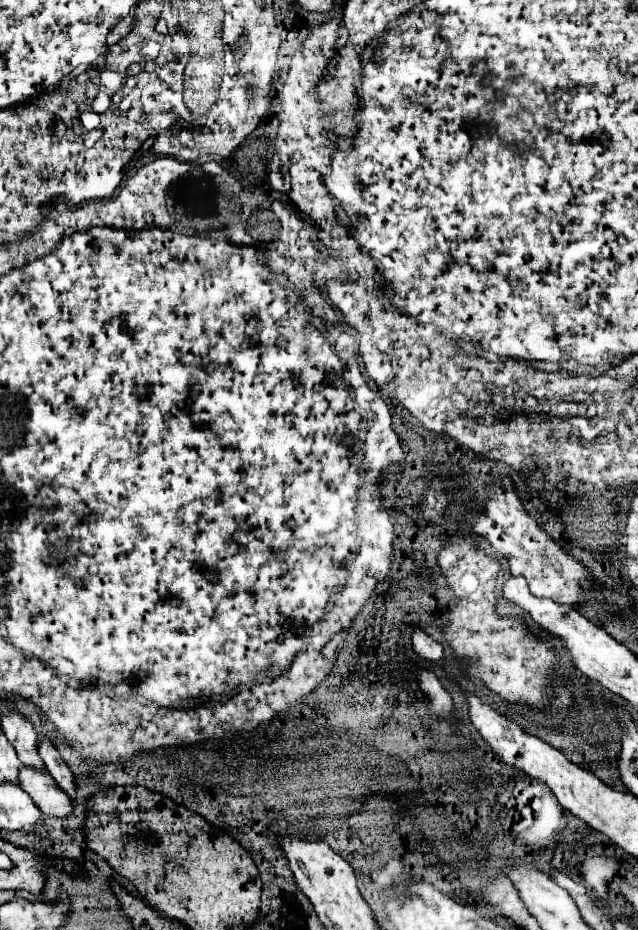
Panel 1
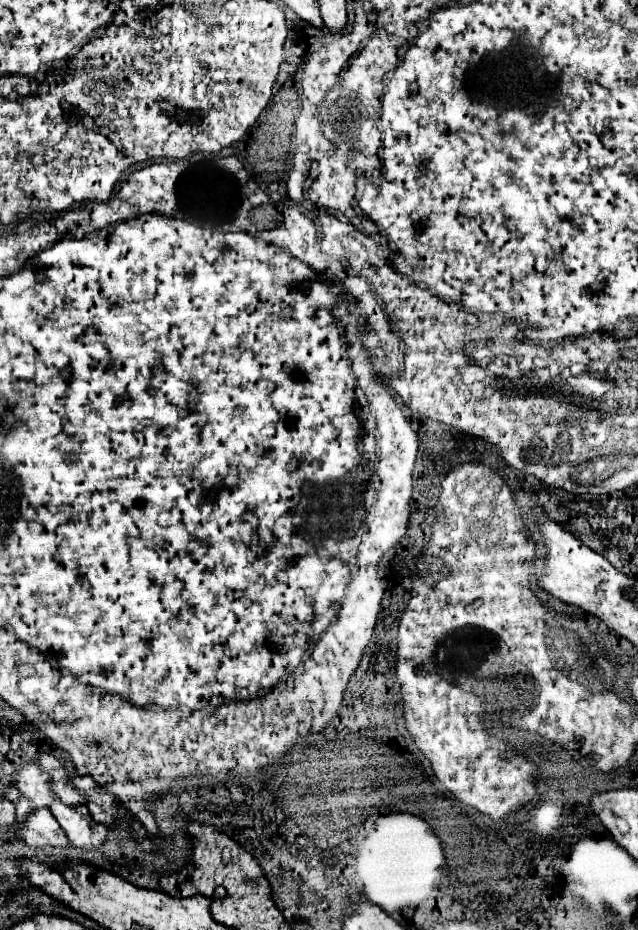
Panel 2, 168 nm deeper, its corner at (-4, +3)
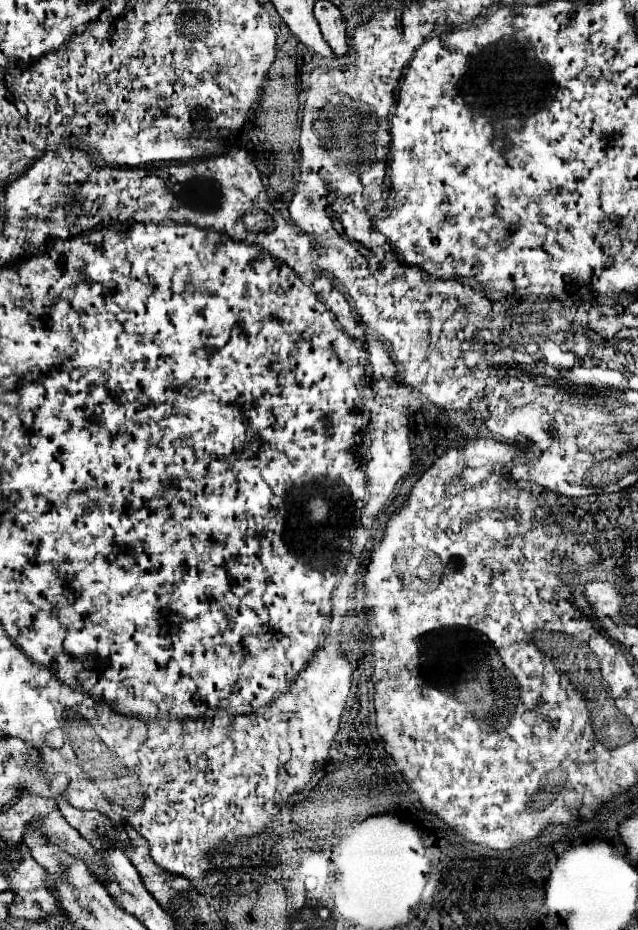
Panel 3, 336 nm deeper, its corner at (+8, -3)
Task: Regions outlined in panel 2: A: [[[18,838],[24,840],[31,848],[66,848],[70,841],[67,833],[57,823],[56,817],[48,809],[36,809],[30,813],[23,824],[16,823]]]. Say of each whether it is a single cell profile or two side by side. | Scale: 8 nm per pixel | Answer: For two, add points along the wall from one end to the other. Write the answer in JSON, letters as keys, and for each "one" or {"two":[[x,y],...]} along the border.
{"A":"one"}

